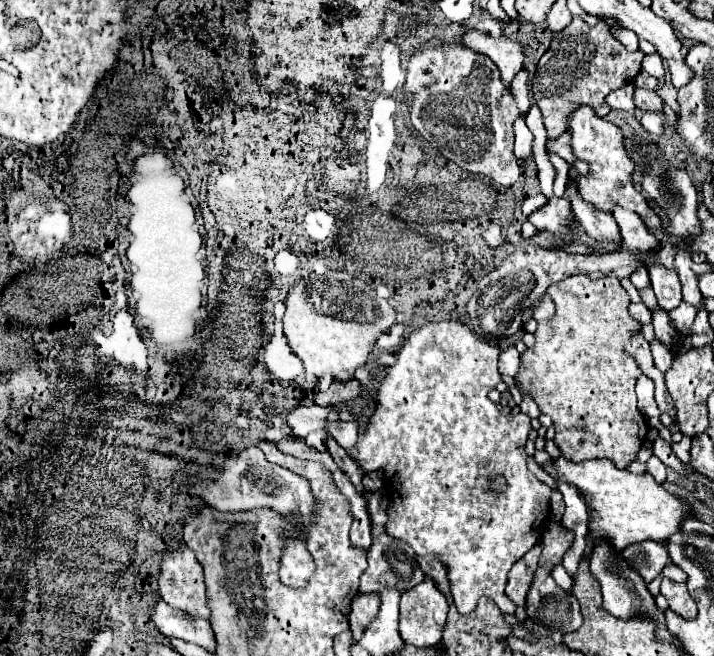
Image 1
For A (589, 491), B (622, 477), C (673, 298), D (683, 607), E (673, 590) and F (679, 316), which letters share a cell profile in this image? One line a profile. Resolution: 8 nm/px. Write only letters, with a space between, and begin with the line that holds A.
A B
C
D E
F

